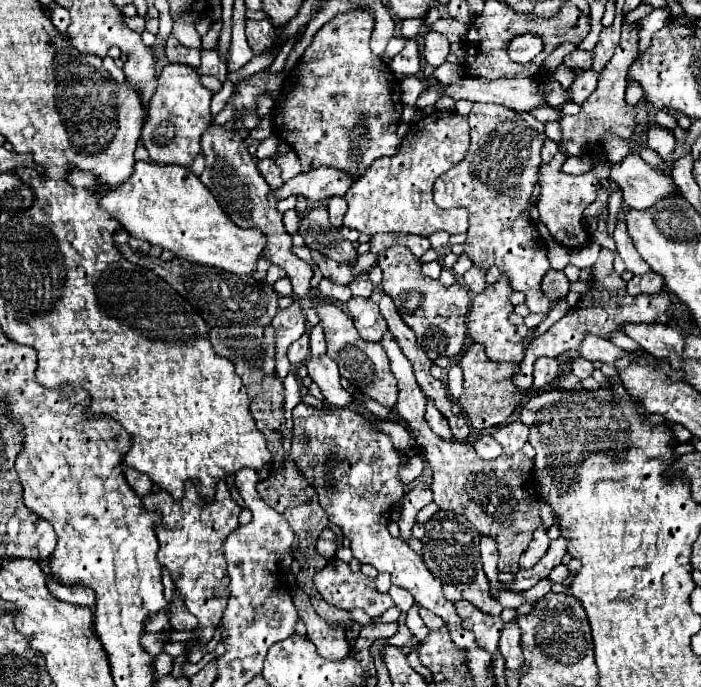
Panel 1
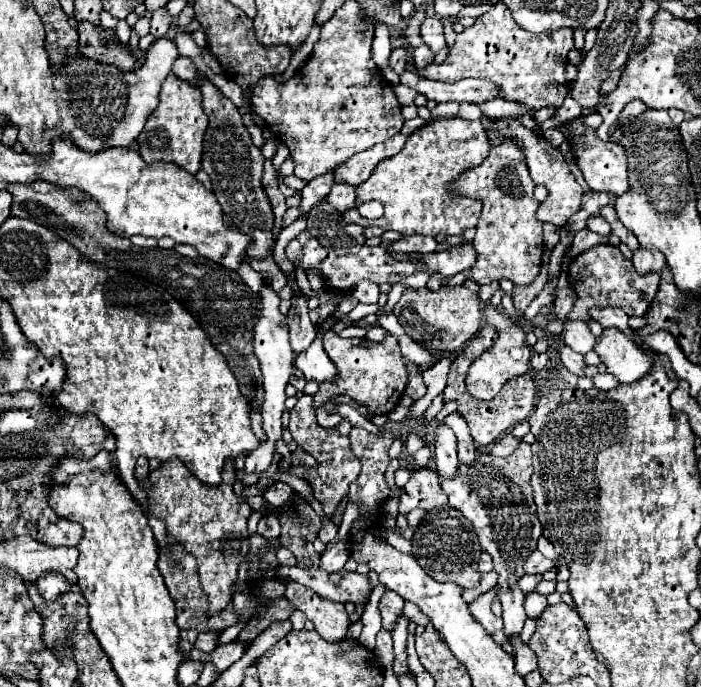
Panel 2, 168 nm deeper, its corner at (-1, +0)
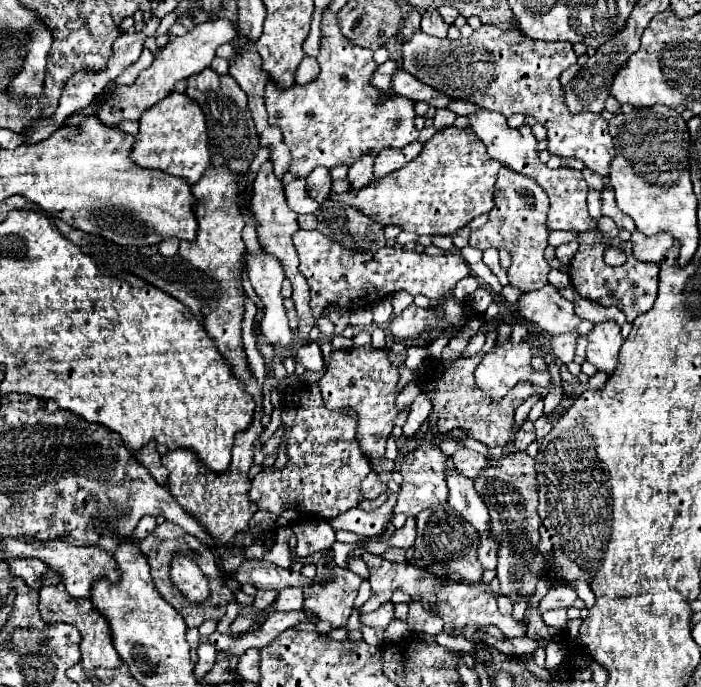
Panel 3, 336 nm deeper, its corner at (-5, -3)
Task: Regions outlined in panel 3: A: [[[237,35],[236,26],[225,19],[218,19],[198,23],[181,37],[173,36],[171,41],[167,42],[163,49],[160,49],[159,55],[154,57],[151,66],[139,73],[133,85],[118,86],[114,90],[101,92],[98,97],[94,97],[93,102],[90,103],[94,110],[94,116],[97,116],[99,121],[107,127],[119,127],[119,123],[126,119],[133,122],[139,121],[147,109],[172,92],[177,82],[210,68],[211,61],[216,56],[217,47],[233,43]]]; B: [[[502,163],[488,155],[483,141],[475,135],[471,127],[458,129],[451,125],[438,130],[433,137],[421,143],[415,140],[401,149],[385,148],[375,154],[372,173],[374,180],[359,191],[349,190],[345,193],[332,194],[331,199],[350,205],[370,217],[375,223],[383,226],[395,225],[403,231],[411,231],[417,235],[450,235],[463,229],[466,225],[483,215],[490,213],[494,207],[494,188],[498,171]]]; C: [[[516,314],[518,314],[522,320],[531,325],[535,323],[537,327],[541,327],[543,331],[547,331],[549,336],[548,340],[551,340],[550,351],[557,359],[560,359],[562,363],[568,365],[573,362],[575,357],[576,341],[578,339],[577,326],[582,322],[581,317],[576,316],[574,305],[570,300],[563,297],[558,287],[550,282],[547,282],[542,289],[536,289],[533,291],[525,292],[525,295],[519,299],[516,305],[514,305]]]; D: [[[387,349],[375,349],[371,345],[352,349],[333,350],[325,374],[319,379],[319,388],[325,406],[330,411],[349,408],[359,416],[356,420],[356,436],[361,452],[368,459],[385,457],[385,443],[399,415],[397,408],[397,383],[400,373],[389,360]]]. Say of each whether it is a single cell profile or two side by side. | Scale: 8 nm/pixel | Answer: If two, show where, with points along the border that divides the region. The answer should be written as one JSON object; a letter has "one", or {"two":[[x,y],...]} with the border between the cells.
{"A":"one","B":{"two":[[424,143],[418,154],[409,162],[388,172],[384,176],[374,178]]},"C":{"two":[[576,333],[553,334],[549,337]]},"D":"one"}

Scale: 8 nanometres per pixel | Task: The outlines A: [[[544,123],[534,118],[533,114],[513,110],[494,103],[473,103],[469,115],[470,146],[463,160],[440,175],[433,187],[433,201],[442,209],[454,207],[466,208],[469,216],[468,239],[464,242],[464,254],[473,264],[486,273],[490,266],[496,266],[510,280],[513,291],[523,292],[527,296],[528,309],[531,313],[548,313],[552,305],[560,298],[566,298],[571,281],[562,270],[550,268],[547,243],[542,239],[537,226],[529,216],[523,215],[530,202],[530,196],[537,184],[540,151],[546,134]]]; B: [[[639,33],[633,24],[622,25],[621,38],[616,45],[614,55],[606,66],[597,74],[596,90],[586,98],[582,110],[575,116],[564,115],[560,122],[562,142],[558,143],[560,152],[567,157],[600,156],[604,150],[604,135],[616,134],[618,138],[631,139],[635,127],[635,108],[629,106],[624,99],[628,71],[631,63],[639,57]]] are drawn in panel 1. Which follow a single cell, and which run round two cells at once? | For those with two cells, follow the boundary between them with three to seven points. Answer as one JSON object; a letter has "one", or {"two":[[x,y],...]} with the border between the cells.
{"A":{"two":[[549,267],[540,280],[540,290],[551,305]]},"B":"one"}

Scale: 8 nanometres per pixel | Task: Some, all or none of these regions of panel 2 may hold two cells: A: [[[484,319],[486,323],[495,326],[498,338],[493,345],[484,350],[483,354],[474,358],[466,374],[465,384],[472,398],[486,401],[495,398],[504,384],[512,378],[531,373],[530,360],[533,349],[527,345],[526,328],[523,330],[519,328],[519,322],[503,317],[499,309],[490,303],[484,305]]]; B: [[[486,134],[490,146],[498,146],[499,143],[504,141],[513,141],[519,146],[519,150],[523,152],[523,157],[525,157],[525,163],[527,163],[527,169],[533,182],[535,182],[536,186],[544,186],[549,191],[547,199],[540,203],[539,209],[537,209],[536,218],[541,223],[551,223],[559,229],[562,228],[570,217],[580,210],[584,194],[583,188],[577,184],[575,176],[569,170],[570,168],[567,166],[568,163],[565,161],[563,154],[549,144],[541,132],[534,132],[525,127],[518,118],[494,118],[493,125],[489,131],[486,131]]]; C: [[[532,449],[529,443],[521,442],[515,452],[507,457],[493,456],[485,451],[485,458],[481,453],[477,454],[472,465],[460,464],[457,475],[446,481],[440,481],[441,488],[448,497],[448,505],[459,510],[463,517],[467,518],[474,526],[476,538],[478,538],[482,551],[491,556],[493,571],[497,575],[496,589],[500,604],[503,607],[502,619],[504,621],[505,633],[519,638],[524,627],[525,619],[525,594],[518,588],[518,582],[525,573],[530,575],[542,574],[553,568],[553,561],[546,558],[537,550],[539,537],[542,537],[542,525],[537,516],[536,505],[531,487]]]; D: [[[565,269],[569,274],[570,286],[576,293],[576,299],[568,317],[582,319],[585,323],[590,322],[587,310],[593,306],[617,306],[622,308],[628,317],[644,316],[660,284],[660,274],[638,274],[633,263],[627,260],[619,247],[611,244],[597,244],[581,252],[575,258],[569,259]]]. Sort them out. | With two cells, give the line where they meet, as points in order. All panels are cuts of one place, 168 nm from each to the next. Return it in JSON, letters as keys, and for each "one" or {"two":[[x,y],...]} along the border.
{"A":"one","B":"one","C":{"two":[[536,549],[524,560],[523,570],[525,572]]},"D":"one"}

